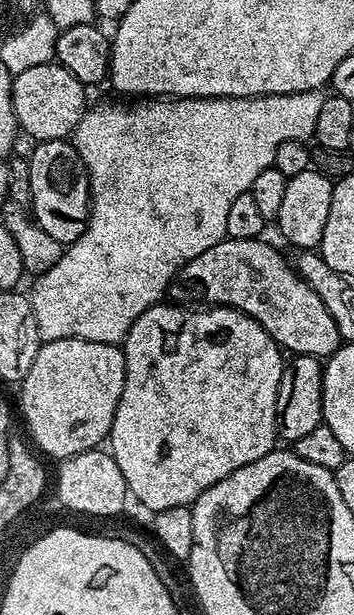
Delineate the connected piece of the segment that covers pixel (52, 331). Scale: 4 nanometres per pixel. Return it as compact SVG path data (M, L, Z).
M323 90L303 91L302 93L282 93L281 95L259 95L258 97L218 97L217 99L174 99L171 97L140 97L135 101L120 101L124 103L100 103L97 107L89 106L85 110L82 121L78 121L78 125L72 130L70 142L74 145L74 149L78 153L78 157L82 157L84 168L88 174L88 184L92 190L92 213L88 216L88 224L82 233L82 237L78 237L78 241L67 244L63 248L58 263L54 265L48 272L35 276L32 291L30 290L30 298L32 308L34 309L34 321L38 325L38 333L43 342L58 341L59 339L81 339L82 341L102 341L103 343L119 344L128 336L128 330L134 321L138 321L138 317L142 317L142 313L146 313L146 309L150 309L155 303L161 302L165 298L168 286L172 284L172 280L179 275L180 270L184 268L190 261L194 261L194 257L199 257L202 253L206 253L206 249L211 249L213 245L218 245L226 238L226 216L230 213L230 205L242 193L251 191L254 181L258 177L258 173L262 173L262 169L273 166L278 153L278 145L282 145L286 141L308 141L315 136L316 126L318 125L318 113L322 110L322 101L326 98Z

